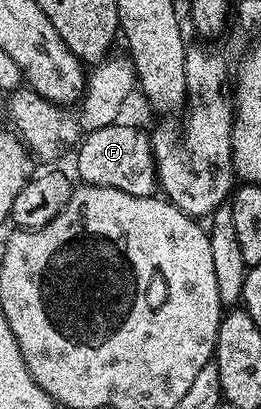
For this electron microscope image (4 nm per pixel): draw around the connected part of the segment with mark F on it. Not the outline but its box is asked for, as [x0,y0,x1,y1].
[78,121,159,197]

